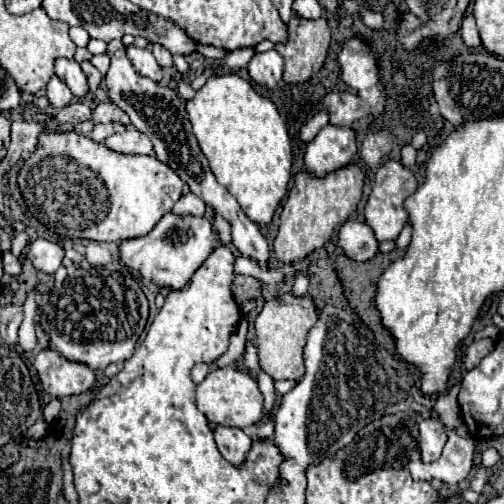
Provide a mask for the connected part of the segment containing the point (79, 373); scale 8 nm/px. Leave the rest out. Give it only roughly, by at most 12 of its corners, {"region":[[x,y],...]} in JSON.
{"region":[[52,348],[34,362],[44,390],[54,398],[94,386],[94,372],[64,360]]}

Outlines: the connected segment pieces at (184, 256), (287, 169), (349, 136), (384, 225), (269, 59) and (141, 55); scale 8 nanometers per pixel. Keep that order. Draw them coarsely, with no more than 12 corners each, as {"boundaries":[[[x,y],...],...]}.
{"boundaries":[[[168,212],[120,260],[180,290],[214,250],[204,216]],[[210,76],[186,112],[216,180],[270,224],[292,174],[274,102]],[[324,126],[306,146],[304,168],[324,178],[352,162],[350,128]],[[384,160],[364,210],[380,242],[398,238],[408,222],[404,200],[416,176]],[[276,50],[256,52],[250,78],[266,88],[282,80],[284,60]],[[126,48],[126,58],[140,76],[162,80],[162,68],[150,48]]]}

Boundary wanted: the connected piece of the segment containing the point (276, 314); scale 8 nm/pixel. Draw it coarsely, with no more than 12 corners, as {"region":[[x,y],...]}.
{"region":[[286,292],[256,318],[260,368],[274,380],[304,376],[316,324],[312,296]]}

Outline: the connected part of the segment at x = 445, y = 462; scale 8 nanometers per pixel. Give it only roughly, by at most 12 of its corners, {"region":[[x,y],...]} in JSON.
{"region":[[446,426],[440,460],[410,462],[416,480],[460,484],[472,470],[474,440]]}

